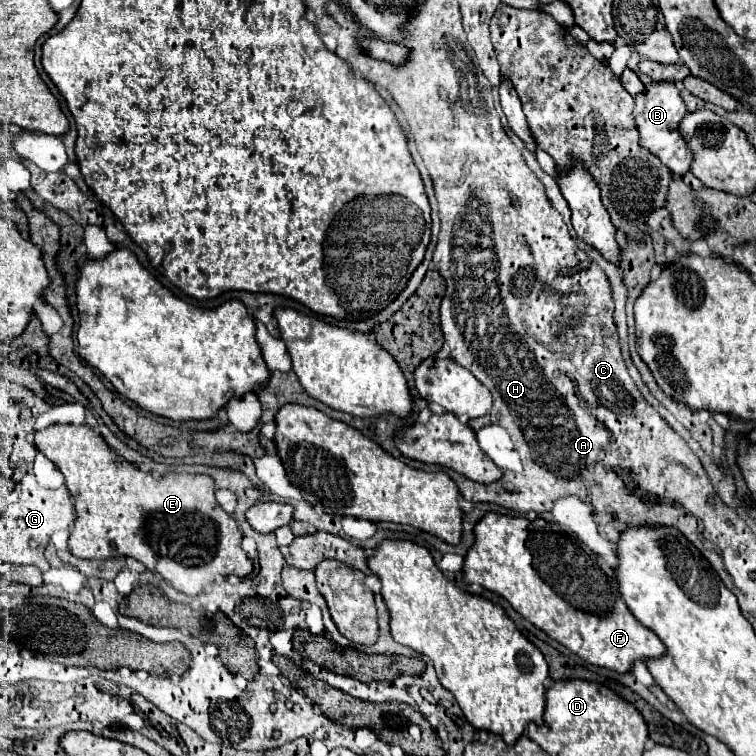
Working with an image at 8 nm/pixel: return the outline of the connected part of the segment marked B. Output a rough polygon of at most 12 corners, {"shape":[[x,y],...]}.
{"shape":[[676,83],[634,95],[640,147],[676,175],[692,153],[678,131],[686,113]]}

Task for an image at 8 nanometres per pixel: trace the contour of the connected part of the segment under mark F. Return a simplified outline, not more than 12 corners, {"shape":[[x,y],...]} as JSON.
{"shape":[[486,513],[464,581],[616,673],[666,653],[558,523]]}

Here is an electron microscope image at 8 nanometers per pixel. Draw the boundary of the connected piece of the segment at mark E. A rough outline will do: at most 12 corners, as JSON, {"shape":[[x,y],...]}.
{"shape":[[88,425],[36,431],[68,549],[196,597],[254,565],[208,475],[158,479]]}

